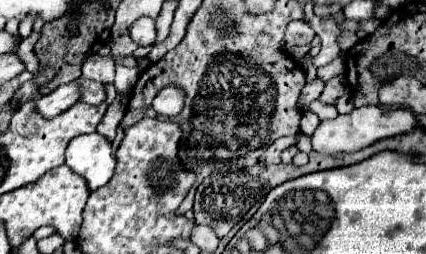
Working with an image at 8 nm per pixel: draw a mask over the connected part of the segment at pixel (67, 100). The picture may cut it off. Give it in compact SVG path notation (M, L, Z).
M67 83L67 85L59 85L49 95L37 97L33 103L35 103L35 111L41 117L51 119L63 113L65 109L69 109L73 103L77 103L77 97L79 97L79 87L75 83Z

